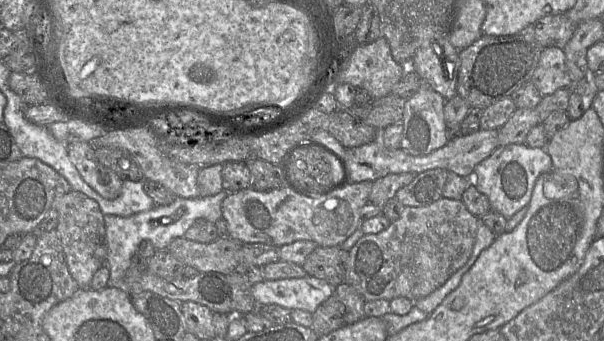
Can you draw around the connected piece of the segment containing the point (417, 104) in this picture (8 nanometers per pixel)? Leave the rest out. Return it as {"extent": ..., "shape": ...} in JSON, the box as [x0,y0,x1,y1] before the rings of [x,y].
{"extent":[400,88,448,157],"shape":[[[431,88],[422,89],[406,100],[400,149],[422,157],[448,142],[443,112],[445,101]]]}

